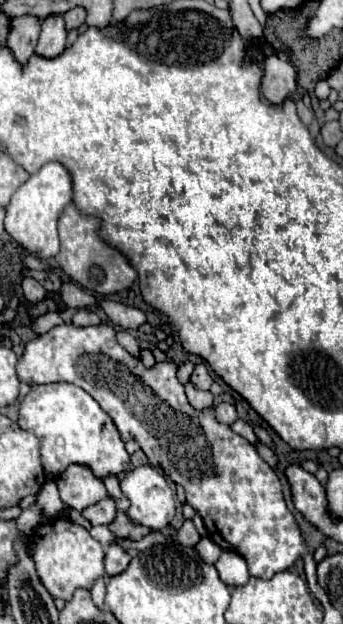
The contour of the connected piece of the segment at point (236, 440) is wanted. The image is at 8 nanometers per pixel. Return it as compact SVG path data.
M73 324L55 326L27 342L17 362L17 376L29 386L67 382L91 394L111 416L121 438L139 442L149 462L153 466L159 464L175 484L185 488L187 504L203 516L207 536L223 550L237 552L247 562L251 576L269 580L303 556L309 588L317 600L327 602L327 594L315 578L313 556L285 506L279 478L261 460L253 444L215 420L213 408L193 410L189 406L175 370L177 364L171 362L157 362L147 370L143 362L139 366L129 354L125 360L125 348L117 342L117 332L109 324L87 328L75 328Z

